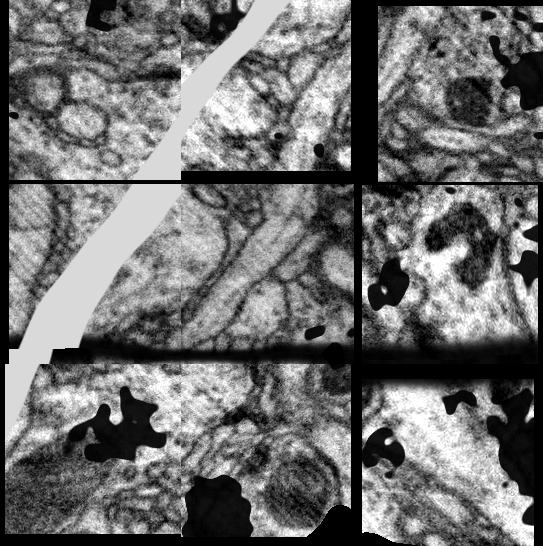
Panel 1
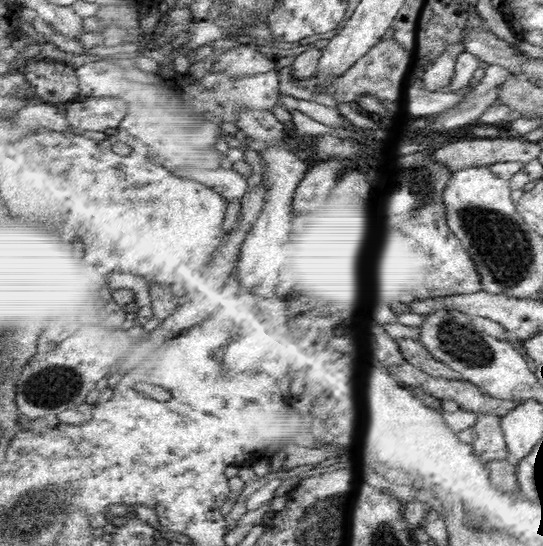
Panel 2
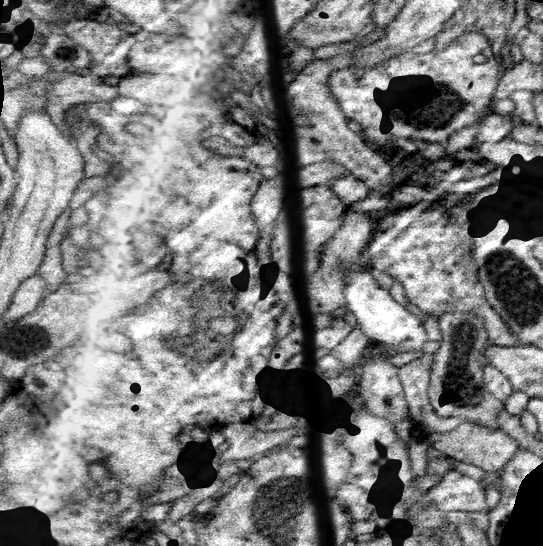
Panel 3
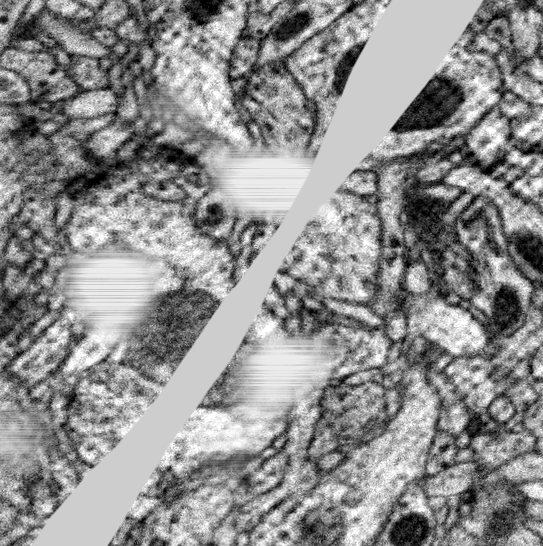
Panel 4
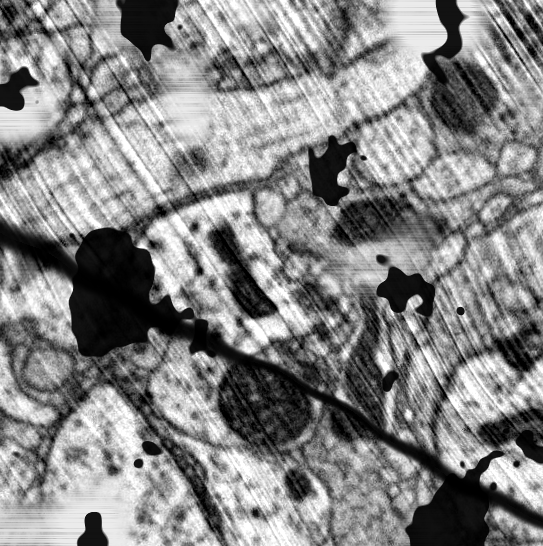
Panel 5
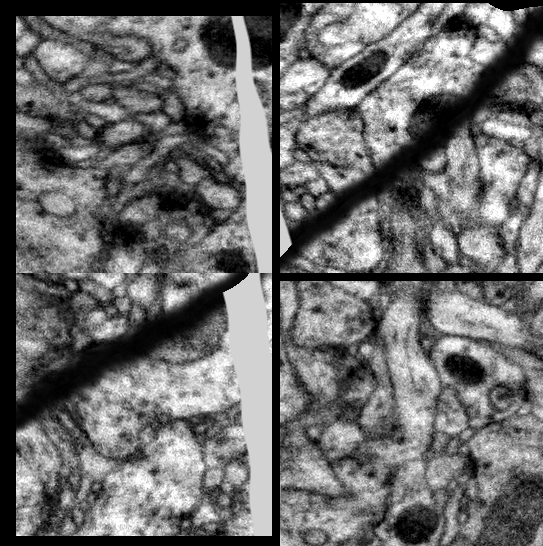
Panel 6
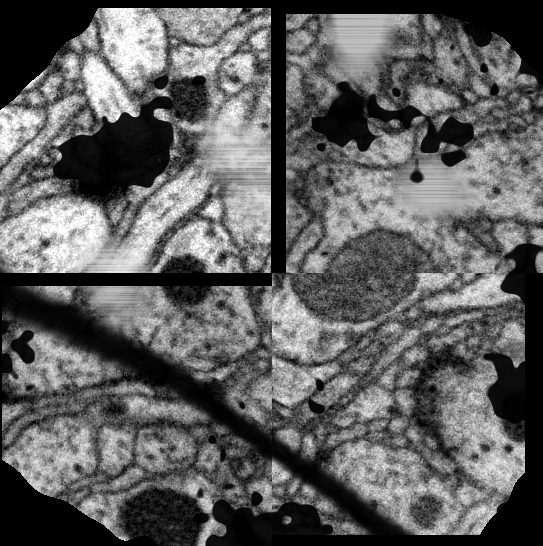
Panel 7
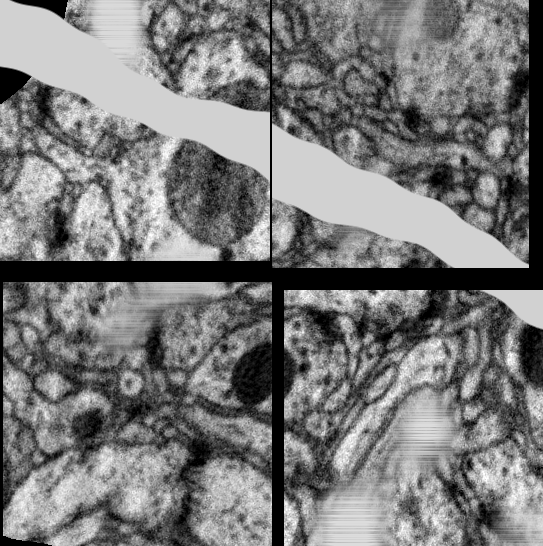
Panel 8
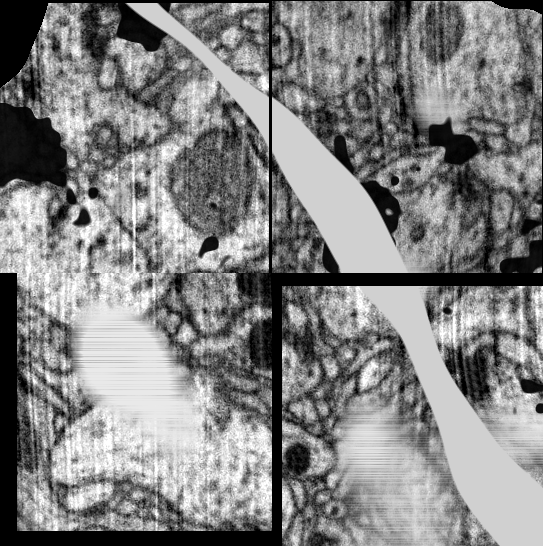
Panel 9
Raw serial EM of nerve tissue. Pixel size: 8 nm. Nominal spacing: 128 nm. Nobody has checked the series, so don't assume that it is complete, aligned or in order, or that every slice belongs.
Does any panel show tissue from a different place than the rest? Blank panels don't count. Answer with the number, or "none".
5

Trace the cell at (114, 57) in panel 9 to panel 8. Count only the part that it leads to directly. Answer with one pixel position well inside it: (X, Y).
(170, 24)

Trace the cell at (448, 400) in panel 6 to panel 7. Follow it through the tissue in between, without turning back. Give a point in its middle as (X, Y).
(235, 70)

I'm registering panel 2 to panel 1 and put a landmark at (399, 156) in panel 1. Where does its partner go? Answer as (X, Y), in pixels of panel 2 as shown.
(376, 112)

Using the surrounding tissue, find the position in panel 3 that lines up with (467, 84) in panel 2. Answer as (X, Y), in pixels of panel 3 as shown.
(507, 130)

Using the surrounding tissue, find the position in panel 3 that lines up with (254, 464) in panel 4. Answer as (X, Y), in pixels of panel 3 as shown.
(231, 433)

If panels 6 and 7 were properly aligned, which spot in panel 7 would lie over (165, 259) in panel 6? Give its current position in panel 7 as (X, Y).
(299, 399)

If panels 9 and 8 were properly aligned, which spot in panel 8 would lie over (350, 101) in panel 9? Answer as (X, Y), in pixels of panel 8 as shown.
(342, 80)

